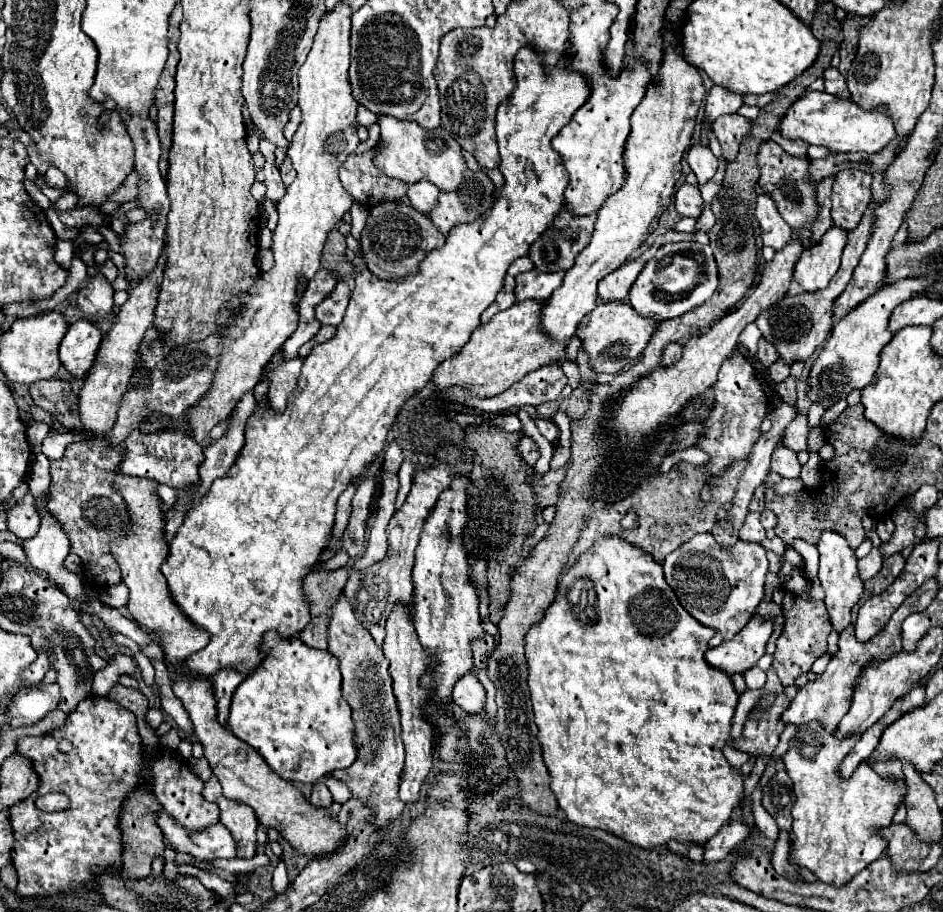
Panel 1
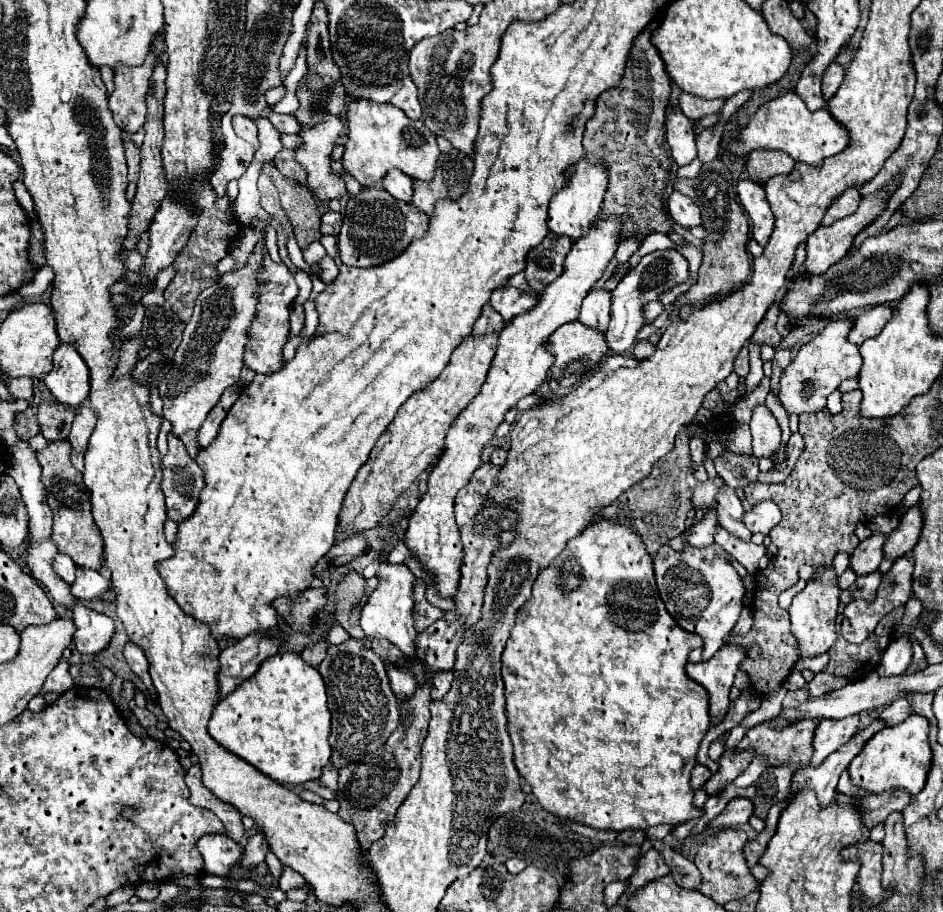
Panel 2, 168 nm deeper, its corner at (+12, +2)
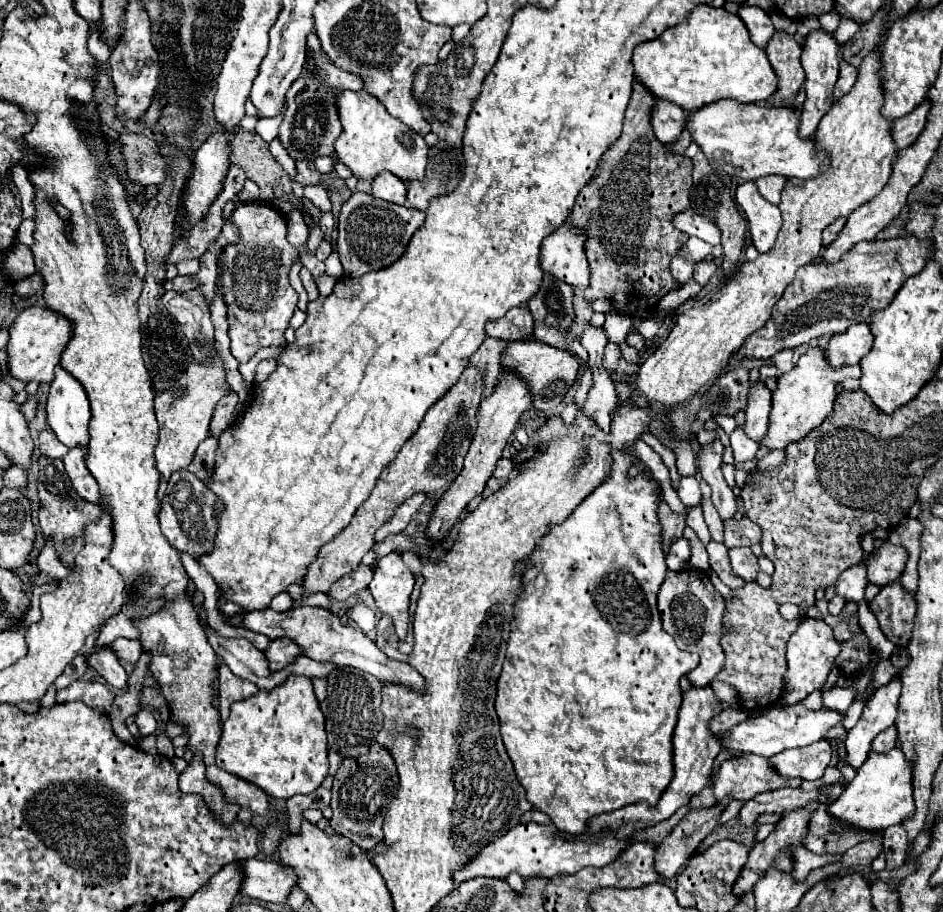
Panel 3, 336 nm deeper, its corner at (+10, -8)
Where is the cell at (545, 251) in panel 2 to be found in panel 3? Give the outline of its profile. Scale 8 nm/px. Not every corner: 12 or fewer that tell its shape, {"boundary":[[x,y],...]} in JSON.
{"boundary":[[543,274],[527,302],[535,320],[567,332],[573,286]]}

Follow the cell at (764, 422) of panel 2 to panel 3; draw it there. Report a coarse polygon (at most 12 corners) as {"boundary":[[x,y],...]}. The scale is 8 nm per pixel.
{"boundary":[[759,382],[749,390],[745,434],[767,436],[771,392]]}

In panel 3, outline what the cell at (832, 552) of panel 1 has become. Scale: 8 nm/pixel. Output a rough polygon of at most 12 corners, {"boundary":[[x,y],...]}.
{"boundary":[[799,616],[787,642],[783,700],[821,688],[839,644],[825,620]]}

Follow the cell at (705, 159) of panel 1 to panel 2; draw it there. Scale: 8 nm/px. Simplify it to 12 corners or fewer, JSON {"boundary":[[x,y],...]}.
{"boundary":[[669,106],[667,144],[677,166],[697,156],[693,122]]}

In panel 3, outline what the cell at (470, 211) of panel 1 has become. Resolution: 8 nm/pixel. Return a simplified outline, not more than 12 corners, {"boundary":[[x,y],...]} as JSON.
{"boundary":[[443,140],[429,150],[423,180],[407,190],[409,206],[427,210],[431,198],[463,180],[463,154]]}

